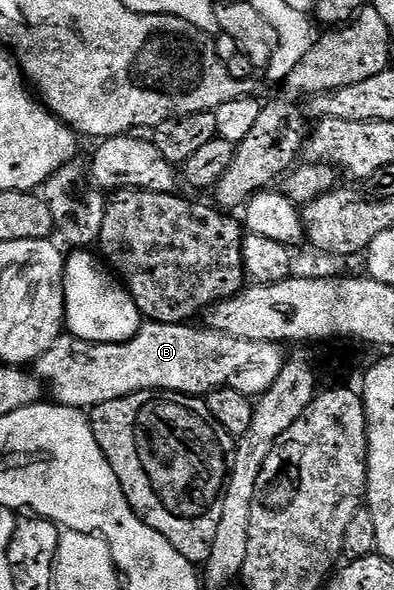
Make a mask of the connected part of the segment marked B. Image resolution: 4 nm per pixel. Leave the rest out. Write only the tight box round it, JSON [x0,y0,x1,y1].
[35,322,287,410]

